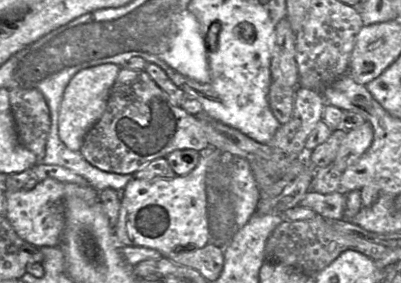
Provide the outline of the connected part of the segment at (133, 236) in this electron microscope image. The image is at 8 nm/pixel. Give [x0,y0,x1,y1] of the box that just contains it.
[115,147,222,257]

